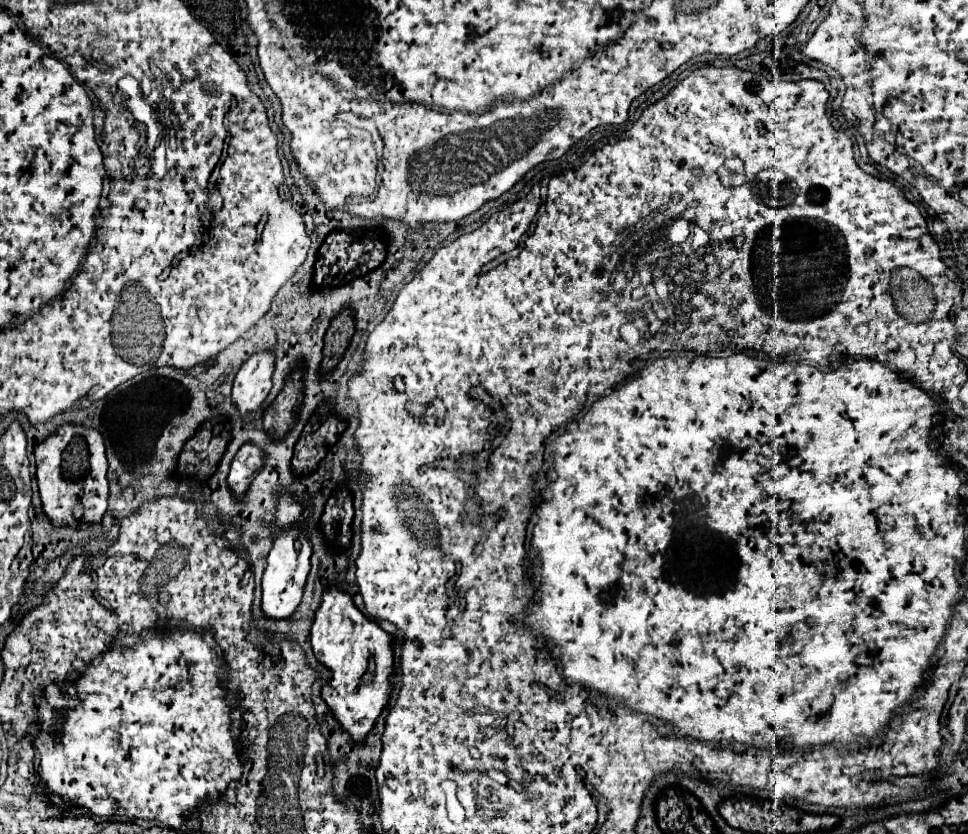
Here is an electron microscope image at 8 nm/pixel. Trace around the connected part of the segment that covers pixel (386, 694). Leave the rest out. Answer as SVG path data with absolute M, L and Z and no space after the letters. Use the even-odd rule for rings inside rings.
M328 586L324 590L324 596L322 596L322 604L320 608L316 610L316 620L314 620L314 626L312 626L312 632L310 632L310 642L312 642L312 648L314 648L314 654L316 658L326 664L330 670L332 670L332 680L328 686L324 686L322 690L322 698L326 700L328 708L334 712L334 716L338 718L338 722L342 724L342 728L360 744L366 734L372 730L376 718L380 716L380 712L384 710L384 706L388 704L388 698L390 698L390 692L392 692L392 680L390 676L394 674L394 654L392 654L392 640L394 636L384 632L374 620L366 618L352 602L352 598L336 588L336 586ZM366 674L374 674L368 680L364 680Z

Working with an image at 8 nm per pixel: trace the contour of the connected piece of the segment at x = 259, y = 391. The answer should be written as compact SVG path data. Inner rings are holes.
M270 350L252 354L236 374L232 398L244 420L256 420L262 414L260 406L272 388L274 358Z

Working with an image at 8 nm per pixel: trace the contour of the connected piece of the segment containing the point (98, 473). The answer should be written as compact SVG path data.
M64 424L36 446L34 456L38 464L36 476L44 512L54 526L78 526L72 514L76 498L80 498L84 506L82 518L86 522L102 520L108 500L108 478L106 478L108 462L104 454L104 438L98 430L90 430L80 424Z

